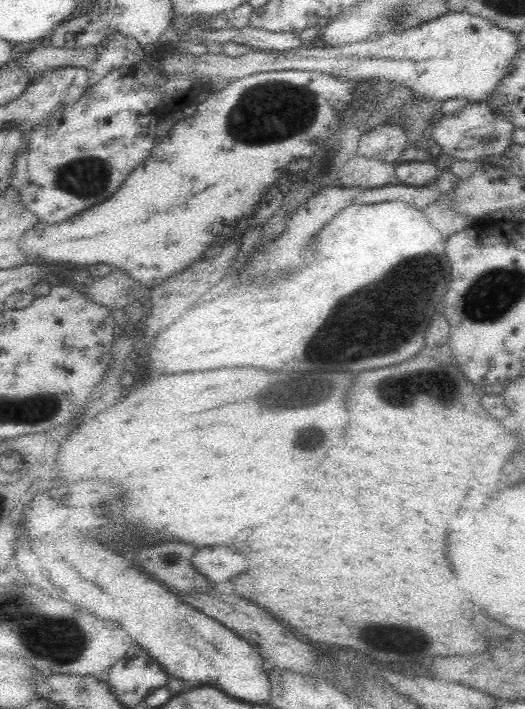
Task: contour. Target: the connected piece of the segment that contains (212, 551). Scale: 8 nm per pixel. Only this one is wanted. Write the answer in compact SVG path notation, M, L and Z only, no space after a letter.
M208 546L194 554L194 566L200 566L210 582L226 582L246 568L246 558L236 554L232 546Z

